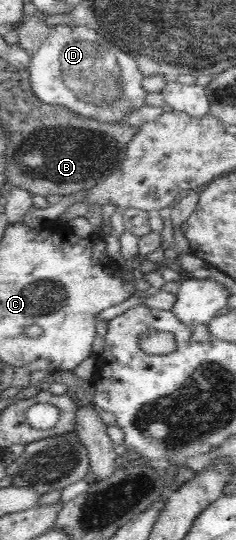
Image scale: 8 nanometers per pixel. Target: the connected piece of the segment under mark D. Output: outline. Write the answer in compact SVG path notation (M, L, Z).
M59 24L52 28L47 39L31 55L30 83L33 93L45 104L61 106L77 115L89 117L108 123L117 124L125 115L147 106L145 99L149 93L160 93L167 85L168 79L161 74L145 79L139 70L137 61L118 46L104 40L98 33L87 27L73 27Z

